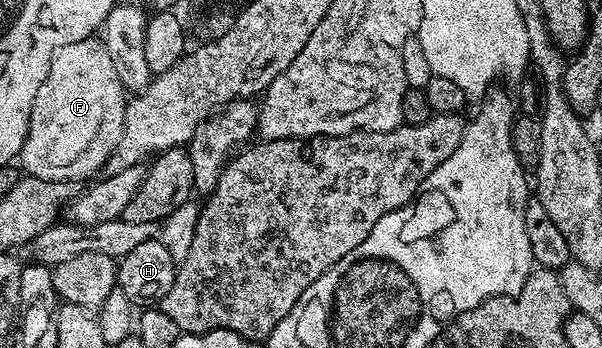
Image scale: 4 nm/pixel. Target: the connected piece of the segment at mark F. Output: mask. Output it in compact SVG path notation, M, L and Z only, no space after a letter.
M93 37L74 41L74 45L62 45L62 49L52 54L50 73L46 73L46 81L42 81L38 97L34 99L28 136L18 156L19 166L31 178L44 179L47 183L67 183L76 179L88 181L99 176L122 141L125 106L126 92L110 61L110 53L106 53L103 38Z

